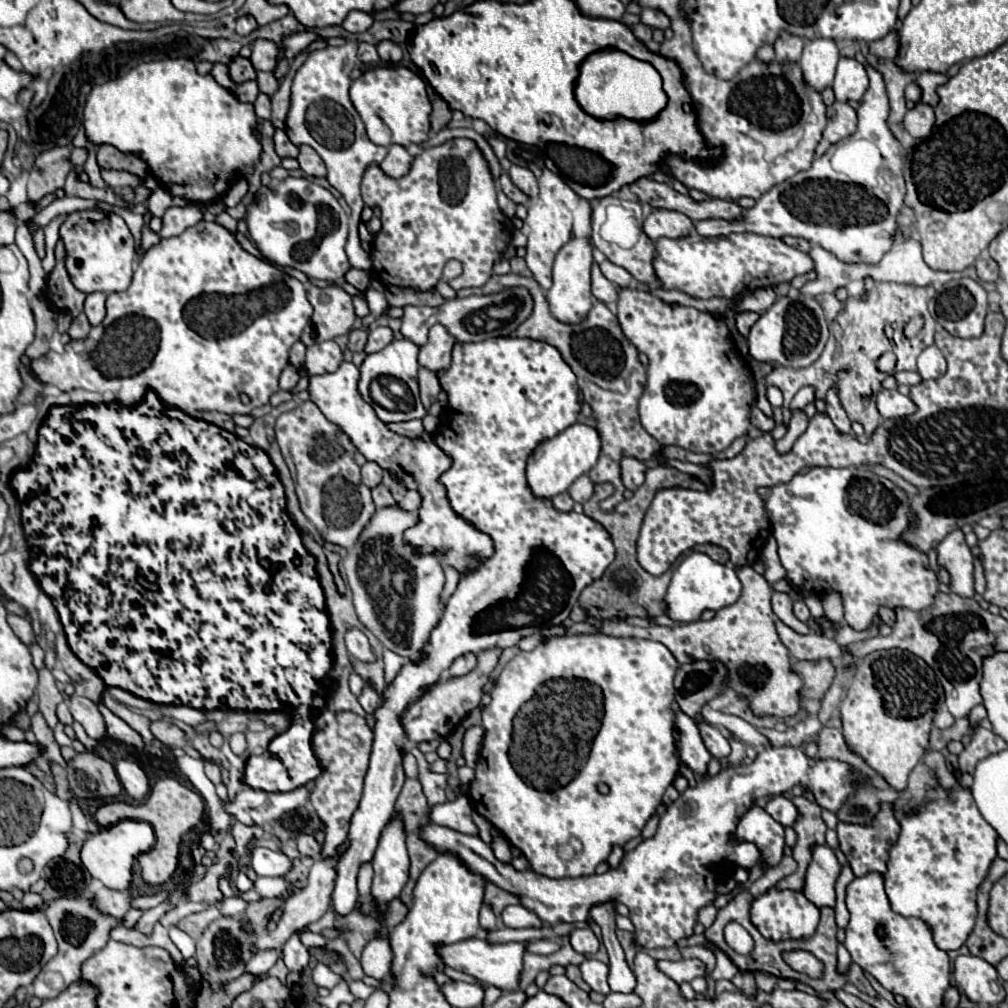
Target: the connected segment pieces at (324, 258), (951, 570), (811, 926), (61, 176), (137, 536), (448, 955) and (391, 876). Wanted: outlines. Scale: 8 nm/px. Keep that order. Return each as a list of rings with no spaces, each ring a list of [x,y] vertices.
[[[286,178],[278,186],[264,190],[246,208],[246,226],[250,240],[260,250],[262,258],[280,268],[296,268],[310,278],[342,282],[350,270],[344,252],[348,238],[348,214],[338,200],[322,186],[304,178]]]
[[[954,530],[936,546],[938,566],[950,574],[950,590],[958,596],[974,596],[974,566],[972,552],[964,540],[962,530]]]
[[[770,888],[768,892],[760,894],[752,908],[750,908],[750,916],[754,926],[770,940],[788,940],[788,938],[808,938],[816,932],[818,926],[818,918],[820,918],[820,910],[808,902],[808,898],[804,898],[802,892],[792,892],[792,890],[776,890]]]
[[[56,146],[56,148],[40,154],[30,170],[28,202],[36,204],[42,196],[62,188],[70,168],[72,168],[72,164],[70,164],[70,150],[68,148]]]
[[[152,392],[136,406],[122,406],[118,402],[86,404],[76,418],[80,418],[80,426],[48,426],[48,442],[38,442],[28,470],[16,472],[12,478],[30,546],[30,568],[60,614],[70,650],[86,666],[96,670],[108,686],[118,686],[156,704],[184,704],[196,710],[230,708],[246,712],[286,712],[290,716],[290,728],[276,736],[265,753],[248,759],[244,782],[266,792],[288,792],[316,780],[322,768],[312,750],[316,720],[312,718],[312,710],[324,706],[320,682],[324,682],[328,670],[332,670],[332,634],[328,634],[328,614],[324,614],[324,592],[316,578],[316,560],[304,550],[300,530],[296,530],[296,524],[286,512],[284,486],[272,460],[264,450],[246,444],[224,428],[196,420],[182,410],[164,408],[164,402]]]
[[[468,938],[450,946],[442,946],[440,948],[442,960],[446,966],[466,972],[470,976],[474,976],[480,982],[486,982],[490,986],[500,988],[502,992],[514,992],[518,990],[518,982],[522,978],[522,970],[524,970],[524,944],[518,942],[508,942],[508,944],[490,944],[484,938]]]
[[[394,816],[382,830],[372,866],[374,866],[372,896],[380,902],[380,908],[384,910],[386,902],[398,898],[402,886],[408,880],[410,862],[406,852],[406,834],[398,816]]]

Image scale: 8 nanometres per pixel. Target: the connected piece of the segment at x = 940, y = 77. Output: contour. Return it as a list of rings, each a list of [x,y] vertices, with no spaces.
[[[922,72],[918,78],[916,78],[916,84],[922,88],[922,102],[930,104],[930,106],[936,106],[938,104],[938,94],[936,94],[936,88],[940,84],[948,82],[948,76],[946,74],[934,74],[934,72]]]

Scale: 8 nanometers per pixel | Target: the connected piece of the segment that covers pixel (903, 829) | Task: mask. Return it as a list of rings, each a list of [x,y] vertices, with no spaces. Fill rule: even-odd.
[[[936,784],[934,788],[926,786],[924,804],[912,804],[908,800],[898,798],[894,802],[894,814],[900,824],[900,834],[898,834],[898,840],[888,850],[888,856],[890,856],[886,862],[888,870],[882,874],[890,906],[894,912],[898,912],[904,918],[916,916],[924,920],[930,926],[934,944],[940,950],[944,952],[960,950],[974,928],[974,920],[978,912],[978,906],[976,906],[978,886],[984,882],[990,870],[990,864],[998,856],[996,854],[998,834],[978,812],[972,792],[968,788],[962,788],[960,784],[954,784],[950,790],[942,788],[940,784]]]

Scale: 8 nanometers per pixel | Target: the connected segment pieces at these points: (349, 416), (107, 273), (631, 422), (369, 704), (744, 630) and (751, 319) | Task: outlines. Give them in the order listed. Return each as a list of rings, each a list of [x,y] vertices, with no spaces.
[[[342,362],[340,368],[332,374],[310,376],[310,386],[308,386],[310,400],[320,408],[320,412],[330,422],[340,426],[340,430],[348,434],[356,450],[366,460],[378,462],[384,470],[394,470],[400,476],[400,480],[406,484],[406,488],[414,488],[422,492],[422,508],[418,510],[420,522],[404,532],[406,542],[410,542],[420,552],[434,552],[434,550],[440,550],[442,546],[448,548],[448,554],[442,556],[442,560],[446,564],[456,566],[460,572],[466,572],[474,568],[476,564],[480,564],[484,558],[492,556],[492,540],[486,534],[480,534],[468,522],[464,522],[464,518],[454,514],[448,504],[444,486],[440,484],[440,474],[448,470],[452,460],[432,440],[430,442],[424,442],[420,438],[410,440],[406,436],[400,436],[388,430],[388,426],[380,422],[380,418],[376,418],[372,406],[368,406],[360,398],[359,378],[359,368],[352,362]]]
[[[86,210],[72,212],[60,226],[60,238],[64,242],[64,266],[72,284],[84,292],[122,292],[130,286],[132,280],[132,262],[134,262],[134,236],[130,234],[126,222],[118,214]]]
[[[492,274],[490,280],[480,288],[464,288],[458,290],[456,296],[470,296],[470,294],[490,294],[500,292],[508,286],[526,286],[534,296],[534,312],[532,316],[514,332],[520,338],[534,338],[548,342],[550,346],[558,348],[566,364],[574,370],[578,376],[578,386],[584,394],[584,400],[594,408],[594,416],[598,420],[598,432],[602,436],[602,452],[598,464],[588,472],[592,482],[610,482],[614,484],[616,492],[600,504],[600,510],[612,512],[618,502],[624,500],[624,484],[620,478],[620,460],[626,456],[632,456],[640,462],[652,460],[654,454],[660,454],[660,444],[642,428],[638,418],[638,400],[646,386],[646,368],[638,360],[638,350],[634,344],[622,334],[618,318],[610,312],[610,308],[604,302],[596,302],[588,314],[588,318],[580,324],[562,324],[558,322],[546,304],[546,298],[540,294],[540,286],[534,278],[520,278],[516,274],[504,274],[496,276]]]
[[[364,686],[364,692],[362,692],[362,696],[358,698],[358,702],[360,702],[360,706],[364,708],[366,714],[374,714],[374,710],[376,710],[376,706],[378,706],[378,694],[374,692],[372,686]]]
[[[750,566],[736,568],[736,574],[742,582],[742,594],[740,598],[722,610],[716,612],[712,620],[696,620],[686,626],[668,628],[668,626],[648,626],[638,628],[630,626],[624,620],[612,618],[604,620],[602,632],[608,636],[634,636],[634,638],[646,638],[656,640],[664,644],[672,656],[680,662],[694,662],[694,660],[722,660],[730,674],[728,674],[728,688],[732,688],[738,696],[750,698],[752,710],[758,716],[770,714],[770,716],[792,716],[800,710],[798,706],[798,692],[802,688],[802,680],[798,674],[790,670],[788,650],[780,642],[776,626],[774,626],[774,612],[770,606],[772,586],[764,580],[764,576],[756,574]]]
[[[740,312],[740,314],[736,314],[738,332],[740,332],[742,336],[746,336],[746,334],[750,332],[752,324],[754,324],[758,318],[760,318],[760,314],[756,314],[756,312]]]

